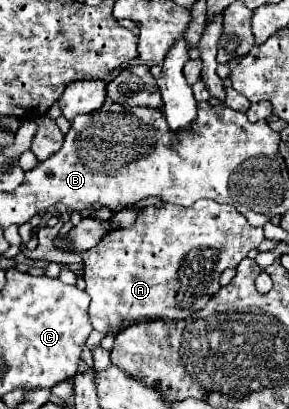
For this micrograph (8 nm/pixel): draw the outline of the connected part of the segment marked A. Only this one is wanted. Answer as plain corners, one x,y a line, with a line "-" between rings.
200,199
192,207
178,207
162,203
140,211
136,223
126,229
114,229
84,255
86,293
92,297
88,315
90,323
100,333
118,333
120,325
134,321
162,321
174,323
188,319
200,311
220,289
220,275
238,263
264,241
262,227
252,227
246,217
232,205

